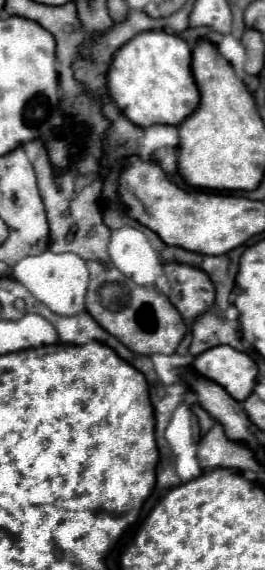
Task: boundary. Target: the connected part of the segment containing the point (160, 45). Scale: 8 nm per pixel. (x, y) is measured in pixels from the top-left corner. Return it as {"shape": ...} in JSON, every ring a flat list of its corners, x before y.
{"shape":[[147,31,125,43,113,57,107,89,123,115,143,129,153,125,179,125,197,111,201,101,191,73,189,45,181,37,165,31]]}

